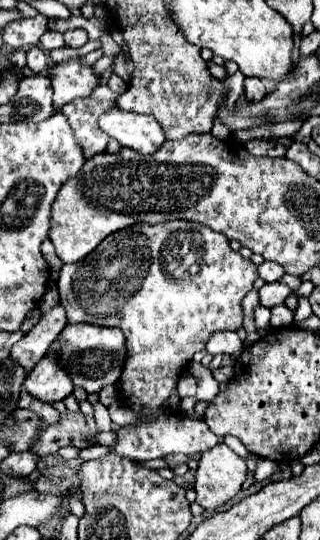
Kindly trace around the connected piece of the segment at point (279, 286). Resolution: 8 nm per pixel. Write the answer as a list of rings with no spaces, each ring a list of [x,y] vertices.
[[[274,281],[274,283],[266,283],[258,293],[260,293],[260,305],[276,307],[284,303],[284,299],[292,293],[292,289],[280,281]]]

